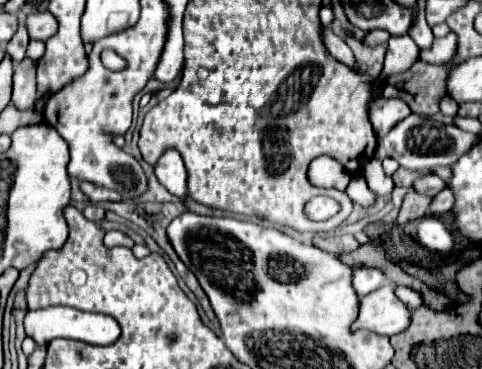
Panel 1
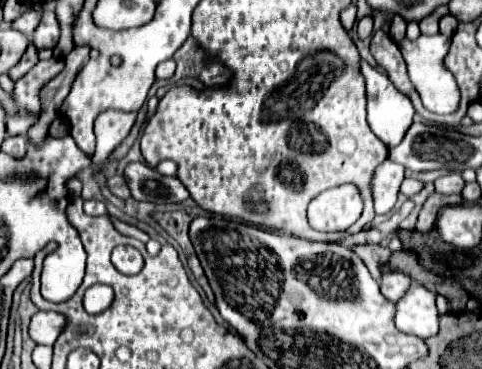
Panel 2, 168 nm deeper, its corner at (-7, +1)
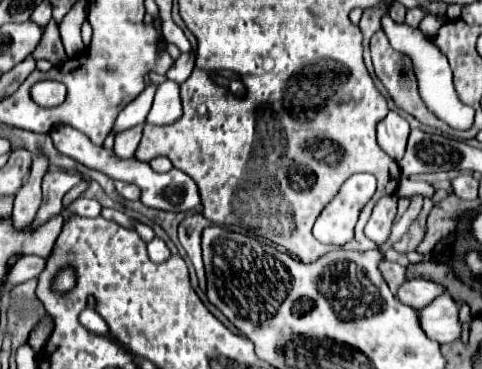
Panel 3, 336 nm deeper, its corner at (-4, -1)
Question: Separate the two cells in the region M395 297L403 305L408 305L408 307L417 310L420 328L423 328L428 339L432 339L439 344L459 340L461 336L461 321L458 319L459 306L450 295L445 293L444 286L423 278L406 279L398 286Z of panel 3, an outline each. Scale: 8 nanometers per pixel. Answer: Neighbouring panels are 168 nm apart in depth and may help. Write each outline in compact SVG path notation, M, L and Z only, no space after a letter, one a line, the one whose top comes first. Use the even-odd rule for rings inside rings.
M423 278L406 279L401 282L396 290L395 297L414 309L424 308L425 305L435 300L438 296L443 296L444 286Z
M447 293L438 296L424 308L417 309L420 328L428 339L439 344L451 343L461 336L461 321L458 319L458 304Z

